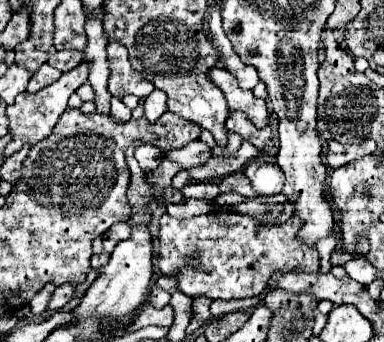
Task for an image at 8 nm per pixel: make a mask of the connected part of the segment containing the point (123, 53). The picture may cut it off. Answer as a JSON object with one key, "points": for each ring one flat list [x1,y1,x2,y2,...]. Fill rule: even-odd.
{"points":[[112,41,108,45,108,63,110,63,110,77,108,77,108,91,114,97,124,95,136,95,136,97,148,97,154,91,154,85,144,79,138,71,132,69,128,51,124,45]]}

